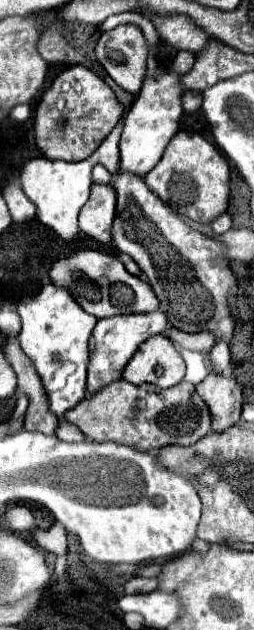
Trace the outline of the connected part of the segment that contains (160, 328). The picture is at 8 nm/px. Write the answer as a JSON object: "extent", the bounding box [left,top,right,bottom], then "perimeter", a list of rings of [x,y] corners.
{"extent":[88,310,168,394],"perimeter":[[[162,310],[144,312],[144,314],[110,316],[110,318],[98,320],[98,324],[94,326],[96,348],[90,354],[90,364],[88,364],[88,394],[94,394],[100,388],[104,388],[104,384],[110,384],[110,382],[122,378],[124,366],[132,358],[132,354],[136,352],[136,348],[144,340],[148,340],[150,336],[164,332],[166,326],[168,326],[168,320],[166,320],[166,314]]]}

